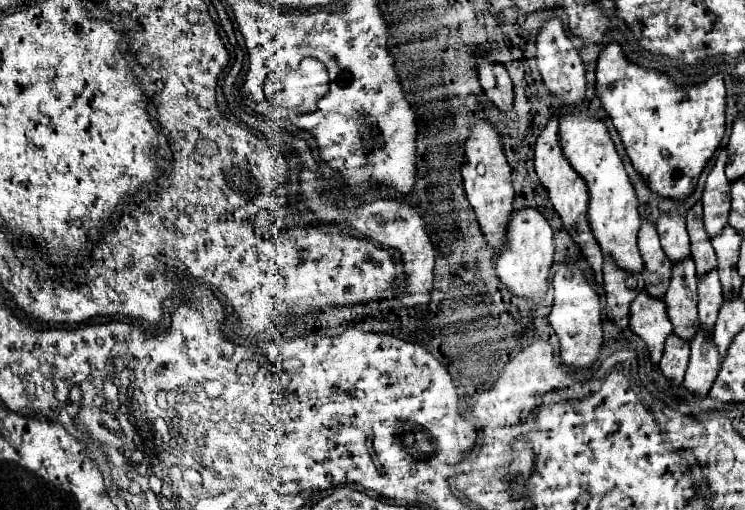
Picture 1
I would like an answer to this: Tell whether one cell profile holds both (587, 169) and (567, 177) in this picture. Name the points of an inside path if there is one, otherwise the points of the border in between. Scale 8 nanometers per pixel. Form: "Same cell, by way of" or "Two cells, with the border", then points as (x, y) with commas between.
Two cells, with the border (561, 117), (558, 129), (560, 147), (568, 163), (572, 165), (572, 169), (576, 170), (576, 173), (584, 179), (588, 186), (588, 223), (601, 250)

